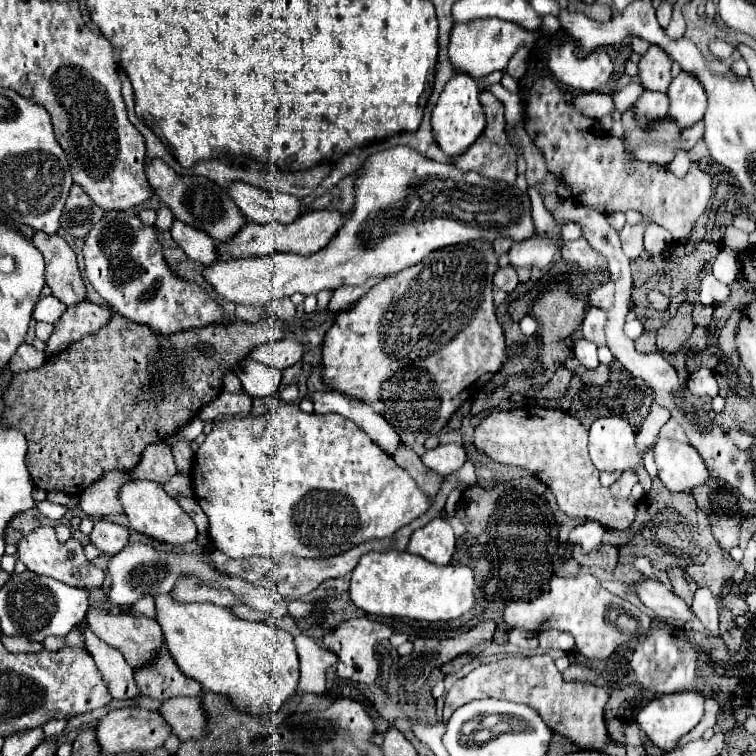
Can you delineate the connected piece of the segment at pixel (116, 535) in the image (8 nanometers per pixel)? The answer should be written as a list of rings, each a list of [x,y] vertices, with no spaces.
[[[108,519],[94,521],[94,529],[90,533],[90,543],[104,555],[116,555],[128,543],[128,529],[116,525]]]

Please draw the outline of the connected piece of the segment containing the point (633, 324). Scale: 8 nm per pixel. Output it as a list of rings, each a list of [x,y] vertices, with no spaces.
[[[638,319],[627,322],[624,326],[624,333],[626,334],[627,337],[629,337],[632,340],[635,340],[638,337],[640,337],[643,331],[644,326]]]

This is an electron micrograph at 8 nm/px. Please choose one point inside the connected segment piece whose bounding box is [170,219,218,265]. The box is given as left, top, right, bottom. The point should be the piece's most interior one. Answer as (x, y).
(197, 245)

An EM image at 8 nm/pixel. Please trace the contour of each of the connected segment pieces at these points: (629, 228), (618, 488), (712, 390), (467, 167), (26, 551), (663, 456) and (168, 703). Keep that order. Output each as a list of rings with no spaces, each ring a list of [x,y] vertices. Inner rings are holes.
[[[640,223],[640,225],[626,225],[626,227],[620,231],[622,249],[624,249],[626,257],[632,259],[632,261],[644,251],[642,233],[644,233],[644,223]]]
[[[626,471],[626,473],[622,473],[622,477],[610,487],[610,493],[612,493],[614,497],[618,497],[618,499],[626,499],[626,497],[630,497],[630,489],[632,489],[634,483],[636,483],[636,475],[634,475],[632,471]]]
[[[696,369],[690,373],[688,379],[688,391],[692,391],[692,395],[696,395],[696,399],[704,399],[704,397],[716,397],[718,395],[718,383],[714,379],[714,373],[710,369]]]
[[[488,91],[482,93],[480,103],[484,107],[486,121],[488,121],[486,133],[482,133],[476,139],[476,143],[472,143],[472,147],[468,151],[464,151],[464,155],[456,155],[456,159],[452,159],[452,165],[458,167],[460,171],[476,171],[476,173],[484,175],[486,179],[498,179],[502,183],[514,185],[514,181],[516,181],[516,151],[508,145],[508,139],[504,133],[504,105]]]
[[[38,527],[38,529],[30,531],[28,535],[24,535],[18,541],[18,553],[16,555],[18,555],[18,559],[30,571],[34,571],[38,575],[46,575],[46,577],[58,579],[58,581],[62,581],[66,585],[72,585],[72,587],[94,587],[94,585],[102,585],[102,581],[104,581],[104,571],[98,569],[98,567],[94,567],[84,557],[80,541],[68,539],[66,543],[60,543],[56,539],[52,527]]]
[[[658,439],[654,445],[654,457],[658,465],[658,477],[664,487],[674,493],[684,493],[700,487],[710,475],[700,453],[682,441]]]
[[[172,697],[162,701],[158,713],[162,719],[172,727],[172,733],[176,733],[182,741],[196,739],[204,735],[206,719],[204,711],[200,709],[198,697]]]

